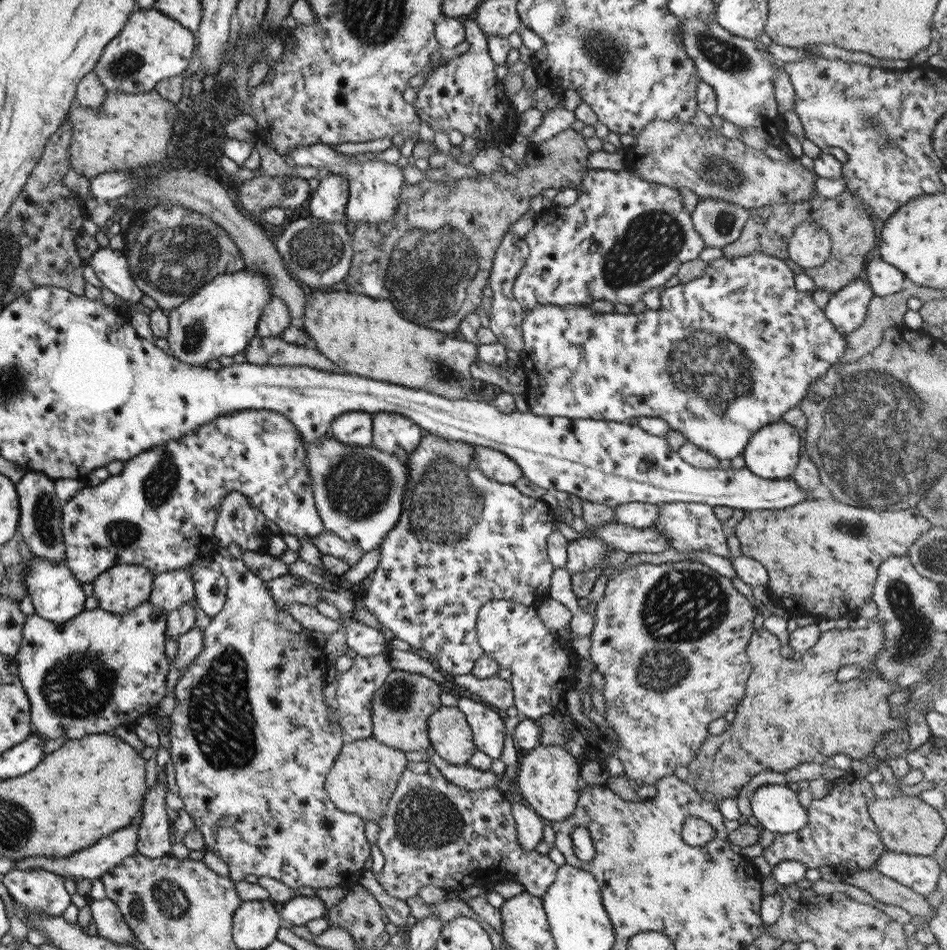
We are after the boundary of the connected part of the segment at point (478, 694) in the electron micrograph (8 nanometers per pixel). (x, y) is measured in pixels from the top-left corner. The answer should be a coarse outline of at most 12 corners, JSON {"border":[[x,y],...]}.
{"border":[[470,673],[453,681],[502,712],[513,706],[513,688],[496,676]]}

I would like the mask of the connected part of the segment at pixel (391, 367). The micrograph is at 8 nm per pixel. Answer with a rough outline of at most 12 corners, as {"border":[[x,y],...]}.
{"border":[[342,286],[304,333],[345,373],[465,399],[476,344]]}

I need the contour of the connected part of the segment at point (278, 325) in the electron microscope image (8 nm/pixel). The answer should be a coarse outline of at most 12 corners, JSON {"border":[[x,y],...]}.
{"border":[[271,296],[256,334],[279,337],[291,322],[287,306]]}

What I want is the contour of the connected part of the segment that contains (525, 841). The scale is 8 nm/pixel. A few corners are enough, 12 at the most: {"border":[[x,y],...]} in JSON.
{"border":[[511,803],[517,843],[535,850],[545,822],[526,804]]}

